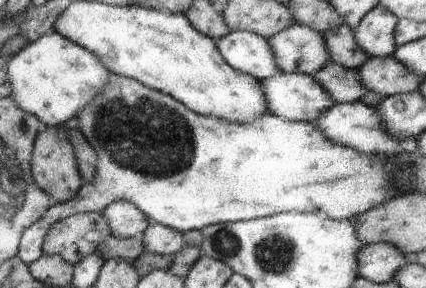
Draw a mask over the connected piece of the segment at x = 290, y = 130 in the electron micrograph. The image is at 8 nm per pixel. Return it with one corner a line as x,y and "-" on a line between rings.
118,74
111,75
105,91
101,91
101,95
97,95
97,99
93,103
89,103
89,107
85,107
85,111
79,115
80,130
87,135
87,139
91,141
93,147
99,151
99,173
97,173
97,179
95,183
85,182
84,187
81,189
80,195
77,195
75,199
67,201
67,203
57,203
49,214
45,215
44,219
37,221
35,225
29,227
28,231
25,231
24,238
22,239
20,255
21,258
31,266
35,261
38,261
45,254
45,241
53,229
55,223
63,221
65,218
69,218
79,213
104,213
115,201
131,201
135,203
141,211
145,211
153,223
167,225
173,227
177,231
183,231
188,233
192,230
203,229
203,227
209,227
209,225
219,223
235,223
239,221
251,221
253,219
267,218
273,215
278,215
284,212
305,212
315,213
323,216
327,216
333,220
350,220
357,215
364,214
368,210
372,210
373,207
379,207
383,203
387,203
391,197
397,197
397,195
405,194
405,191
397,191
397,187
393,185
392,174
390,168
384,163
384,157
387,155
379,155
379,153
357,153
357,151
351,151
351,147
341,147
339,143
335,141
329,141
325,135
320,131
316,124
306,123
303,121
290,121
289,119
283,119
272,114
263,115
261,119
255,119
255,121
243,124
225,121
211,115
203,116
200,113
192,111
184,105
180,100
175,99
169,94
165,94
161,91
157,91
147,85
137,81
137,79
129,78
127,76
121,76

